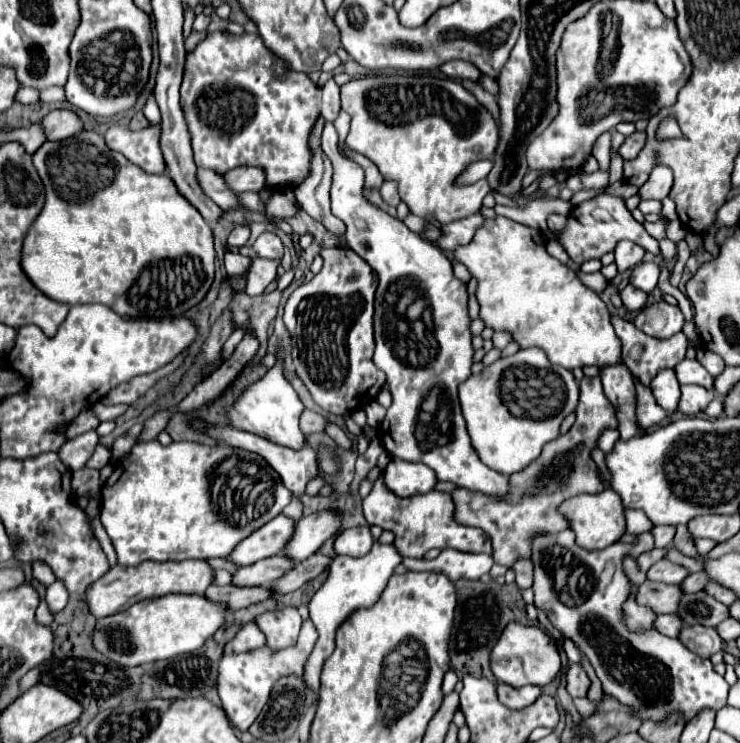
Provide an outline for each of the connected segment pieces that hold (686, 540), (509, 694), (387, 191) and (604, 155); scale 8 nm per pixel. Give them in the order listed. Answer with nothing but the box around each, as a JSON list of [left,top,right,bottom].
[[672,525,700,559],[496,683,542,709],[380,181,400,207],[592,133,610,171]]

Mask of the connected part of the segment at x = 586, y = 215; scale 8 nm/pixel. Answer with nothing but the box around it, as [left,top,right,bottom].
[546,193,660,265]

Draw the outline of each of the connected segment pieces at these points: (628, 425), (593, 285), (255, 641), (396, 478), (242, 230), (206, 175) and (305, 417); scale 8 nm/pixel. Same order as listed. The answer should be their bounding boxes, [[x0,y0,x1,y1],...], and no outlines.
[[600,363,646,439],[576,271,606,293],[224,621,266,653],[384,459,436,497],[228,225,250,249],[196,169,238,211],[300,409,326,437]]

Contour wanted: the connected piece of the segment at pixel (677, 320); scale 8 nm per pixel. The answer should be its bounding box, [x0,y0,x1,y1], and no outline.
[634,301,684,337]

